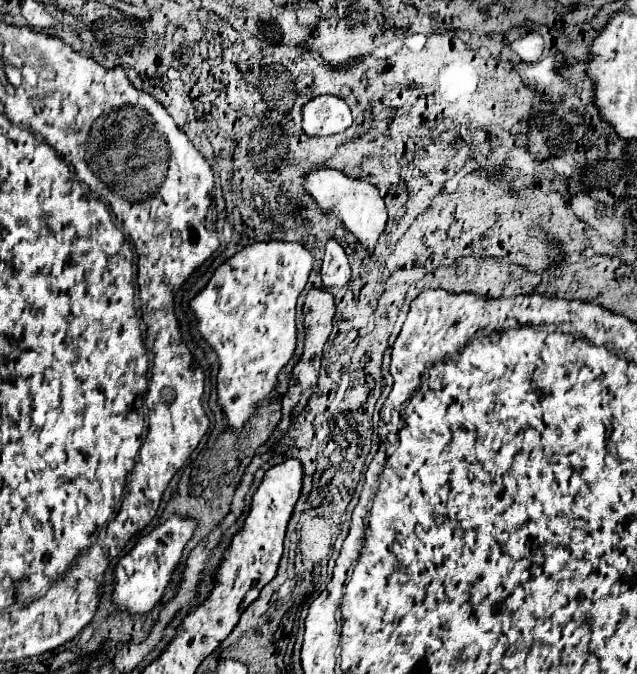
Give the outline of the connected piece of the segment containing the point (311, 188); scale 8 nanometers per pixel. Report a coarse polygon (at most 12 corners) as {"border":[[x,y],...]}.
{"border":[[336,169],[308,173],[306,191],[342,219],[368,253],[386,225],[374,185]]}

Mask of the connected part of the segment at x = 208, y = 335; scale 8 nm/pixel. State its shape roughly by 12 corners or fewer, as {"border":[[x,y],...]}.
{"border":[[252,243],[190,307],[240,431],[296,349],[300,243]]}

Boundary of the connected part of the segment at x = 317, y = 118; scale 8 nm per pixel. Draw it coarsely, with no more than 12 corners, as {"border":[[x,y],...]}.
{"border":[[318,95],[304,109],[306,135],[326,137],[352,125],[350,107]]}

